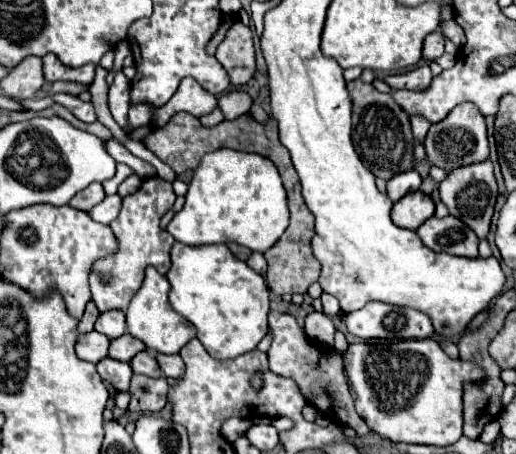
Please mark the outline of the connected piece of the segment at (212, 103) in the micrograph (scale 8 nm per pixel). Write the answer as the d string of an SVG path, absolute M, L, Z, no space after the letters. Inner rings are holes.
M185 77L177 93L171 97L171 101L157 109L153 127L155 129L165 127L171 121L171 117L181 111L191 113L193 117L203 117L211 113L215 107L217 107L217 97L213 97L211 93L205 93L205 89L201 89L201 85L193 81L193 77Z

